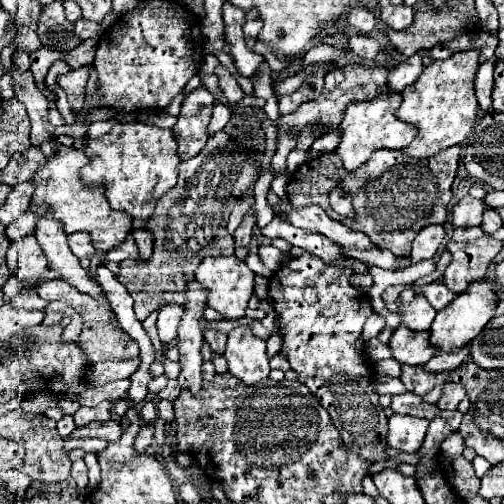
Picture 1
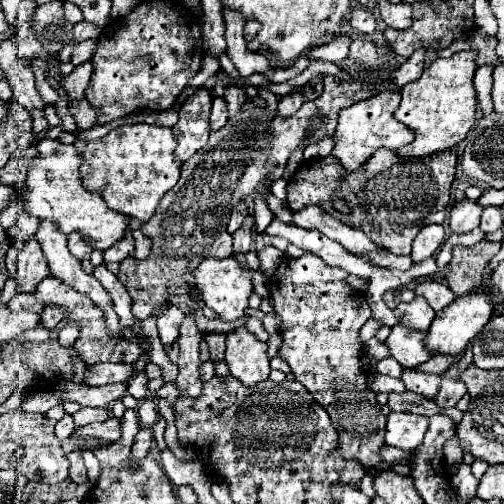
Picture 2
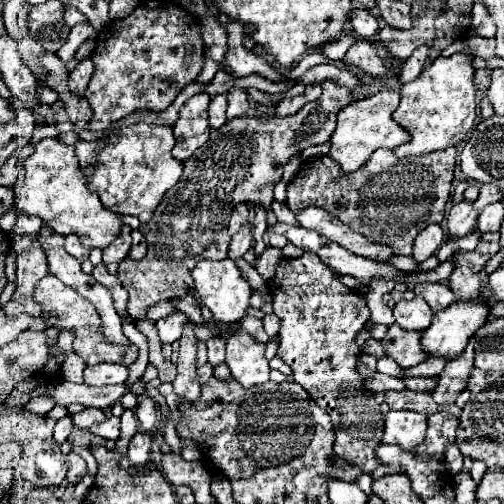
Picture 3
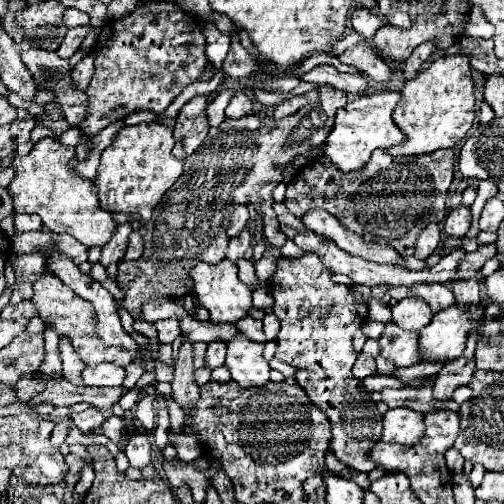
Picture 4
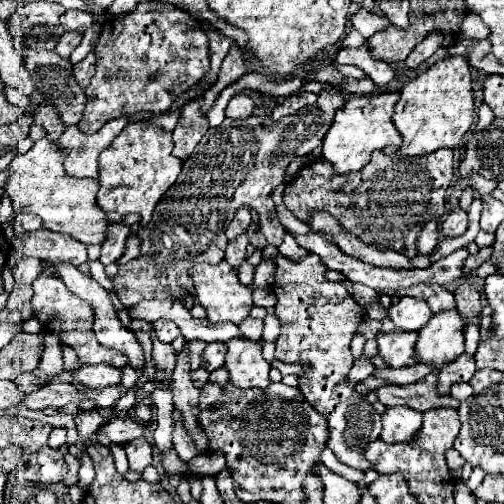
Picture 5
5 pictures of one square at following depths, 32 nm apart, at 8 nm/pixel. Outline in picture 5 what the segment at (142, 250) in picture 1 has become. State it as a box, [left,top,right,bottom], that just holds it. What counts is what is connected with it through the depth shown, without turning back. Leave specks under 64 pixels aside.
[118,236,140,264]

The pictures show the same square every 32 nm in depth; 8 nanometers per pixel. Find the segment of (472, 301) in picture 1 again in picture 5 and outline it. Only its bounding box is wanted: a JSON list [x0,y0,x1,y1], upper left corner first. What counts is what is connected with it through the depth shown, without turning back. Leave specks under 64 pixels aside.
[414,310,464,370]

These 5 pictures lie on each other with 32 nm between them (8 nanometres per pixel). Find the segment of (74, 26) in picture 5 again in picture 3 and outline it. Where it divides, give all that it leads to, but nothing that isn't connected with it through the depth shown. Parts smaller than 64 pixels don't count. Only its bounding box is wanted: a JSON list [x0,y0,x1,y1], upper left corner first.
[64,6,88,28]

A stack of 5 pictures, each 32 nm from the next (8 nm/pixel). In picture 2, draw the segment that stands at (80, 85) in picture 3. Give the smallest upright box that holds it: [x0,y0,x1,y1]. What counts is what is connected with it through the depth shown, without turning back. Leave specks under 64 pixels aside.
[64,62,94,100]

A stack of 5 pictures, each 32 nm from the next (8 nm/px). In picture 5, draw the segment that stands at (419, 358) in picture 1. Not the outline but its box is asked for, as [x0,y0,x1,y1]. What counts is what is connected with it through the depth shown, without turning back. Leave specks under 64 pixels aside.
[376,318,416,368]

